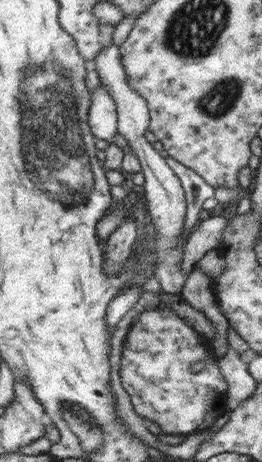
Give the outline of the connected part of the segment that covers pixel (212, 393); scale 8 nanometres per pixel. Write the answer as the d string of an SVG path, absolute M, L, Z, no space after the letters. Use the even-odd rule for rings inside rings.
M155 308L142 312L125 337L119 374L122 386L140 417L155 422L167 434L186 436L209 429L218 418L229 414L229 384L220 375L222 370L218 369L212 340L204 339L184 318L176 316L172 309ZM202 359L207 360L207 367L194 372L192 364Z

